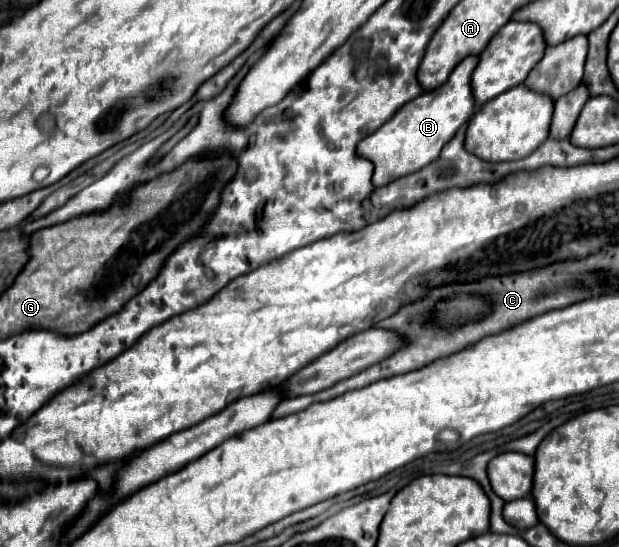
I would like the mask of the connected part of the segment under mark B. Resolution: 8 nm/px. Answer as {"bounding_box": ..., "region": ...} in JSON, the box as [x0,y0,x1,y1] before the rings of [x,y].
{"bounding_box":[357,56,479,186],"region":[[[469,56],[465,58],[449,76],[449,82],[445,82],[441,88],[423,92],[413,102],[405,104],[385,126],[381,126],[375,134],[361,140],[357,146],[357,152],[371,160],[375,166],[373,172],[373,184],[385,186],[401,176],[407,176],[415,170],[421,170],[429,162],[437,160],[441,154],[441,148],[449,138],[455,136],[455,132],[469,122],[469,118],[475,112],[475,100],[471,94],[471,76],[477,68],[479,58]]]}

